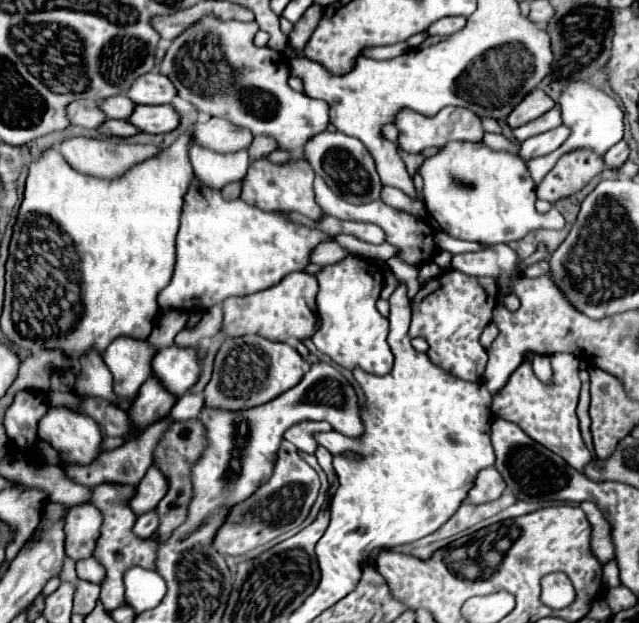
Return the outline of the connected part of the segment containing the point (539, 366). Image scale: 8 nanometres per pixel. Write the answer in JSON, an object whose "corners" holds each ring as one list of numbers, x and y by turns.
{"corners":[[536,355,534,361,532,361,532,365,534,365,534,373,536,373,536,377,538,377,542,383,550,385,550,383,552,383,550,357,546,357,546,355]]}

